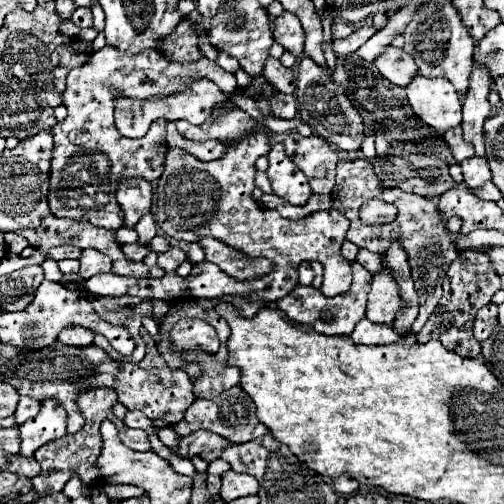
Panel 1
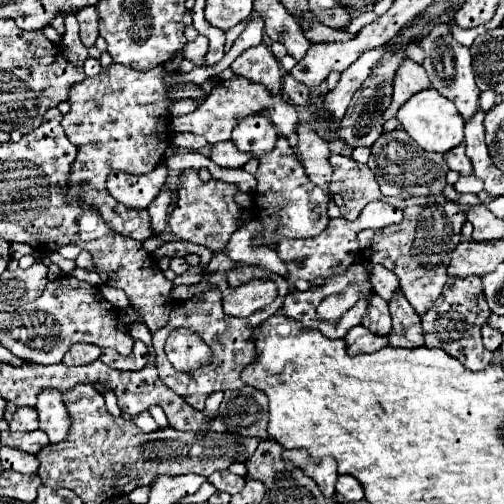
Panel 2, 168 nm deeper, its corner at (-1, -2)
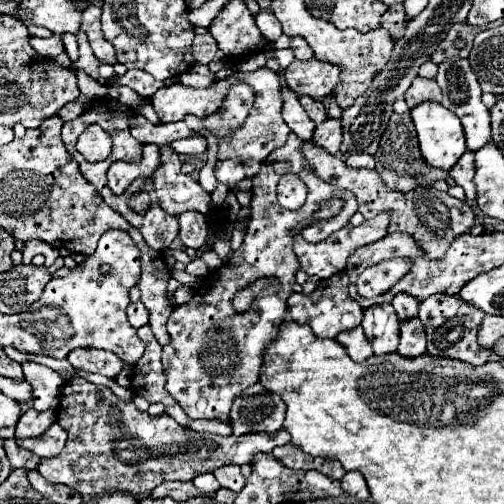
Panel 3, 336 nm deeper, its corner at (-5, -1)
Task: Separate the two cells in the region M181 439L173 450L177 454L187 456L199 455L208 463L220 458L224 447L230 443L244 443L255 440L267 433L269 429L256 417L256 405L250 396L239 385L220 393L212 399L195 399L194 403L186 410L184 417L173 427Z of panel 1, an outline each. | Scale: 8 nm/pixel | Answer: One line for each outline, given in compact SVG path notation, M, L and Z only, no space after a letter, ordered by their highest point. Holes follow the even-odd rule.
M239 385L220 393L212 399L195 399L194 403L186 410L184 417L173 427L181 437L189 436L200 429L214 432L226 438L230 443L244 443L255 440L267 433L269 429L256 417L256 405L250 396Z
M200 429L194 431L189 436L183 436L179 440L179 444L173 447L177 454L187 456L199 455L208 463L220 458L221 451L224 447L229 447L230 442L214 432Z

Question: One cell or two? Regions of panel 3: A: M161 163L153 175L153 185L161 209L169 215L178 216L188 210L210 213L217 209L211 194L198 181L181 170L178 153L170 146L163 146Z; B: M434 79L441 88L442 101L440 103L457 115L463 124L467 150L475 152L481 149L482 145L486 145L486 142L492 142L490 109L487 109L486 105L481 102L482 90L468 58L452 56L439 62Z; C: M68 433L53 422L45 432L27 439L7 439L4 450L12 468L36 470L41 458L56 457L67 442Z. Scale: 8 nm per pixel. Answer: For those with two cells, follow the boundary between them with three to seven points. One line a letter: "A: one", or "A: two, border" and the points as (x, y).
A: one
B: one
C: two, border (15, 438), (14, 440), (20, 446), (32, 450), (42, 457)

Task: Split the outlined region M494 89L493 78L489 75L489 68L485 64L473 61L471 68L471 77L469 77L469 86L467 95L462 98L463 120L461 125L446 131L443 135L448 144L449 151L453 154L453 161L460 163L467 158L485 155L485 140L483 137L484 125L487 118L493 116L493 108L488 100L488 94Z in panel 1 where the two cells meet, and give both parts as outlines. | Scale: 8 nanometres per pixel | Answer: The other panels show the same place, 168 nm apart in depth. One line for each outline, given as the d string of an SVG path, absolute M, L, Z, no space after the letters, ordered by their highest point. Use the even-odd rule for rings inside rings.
M473 61L467 95L462 98L462 131L467 142L472 143L475 156L485 155L484 125L493 116L488 94L494 89L493 78L485 64Z
M462 125L450 128L443 135L455 163L460 163L475 155L472 143L467 142L463 136Z

